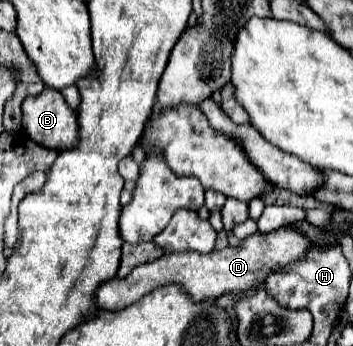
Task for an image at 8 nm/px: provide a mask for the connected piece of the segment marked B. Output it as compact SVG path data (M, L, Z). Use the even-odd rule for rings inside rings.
M47 87L43 93L27 97L21 105L21 111L21 127L35 143L55 151L75 145L79 135L77 117L59 91Z

